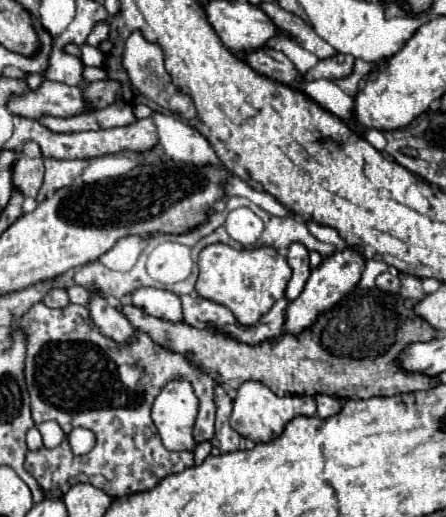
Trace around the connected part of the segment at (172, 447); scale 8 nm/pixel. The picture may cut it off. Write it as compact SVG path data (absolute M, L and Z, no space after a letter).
M175 379L175 381L169 381L159 391L159 395L155 397L153 407L151 407L151 419L161 435L163 445L169 451L193 451L195 449L197 441L193 437L193 425L197 419L197 411L199 411L199 399L197 399L193 385L189 381Z

